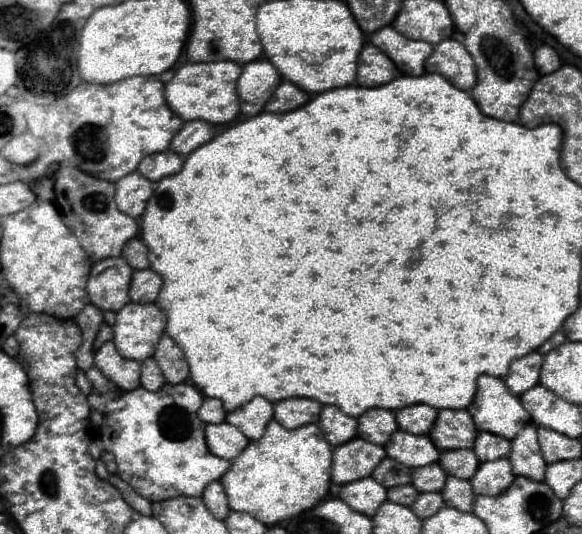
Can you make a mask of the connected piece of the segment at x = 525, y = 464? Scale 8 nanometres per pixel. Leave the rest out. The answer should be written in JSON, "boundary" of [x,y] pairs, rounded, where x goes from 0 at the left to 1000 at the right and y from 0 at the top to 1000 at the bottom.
{"boundary":[[[916,794],[899,798],[888,820],[878,824],[875,861],[881,873],[881,888],[895,888],[923,903],[933,899],[940,865],[930,854],[930,843],[923,831],[923,801]]]}

